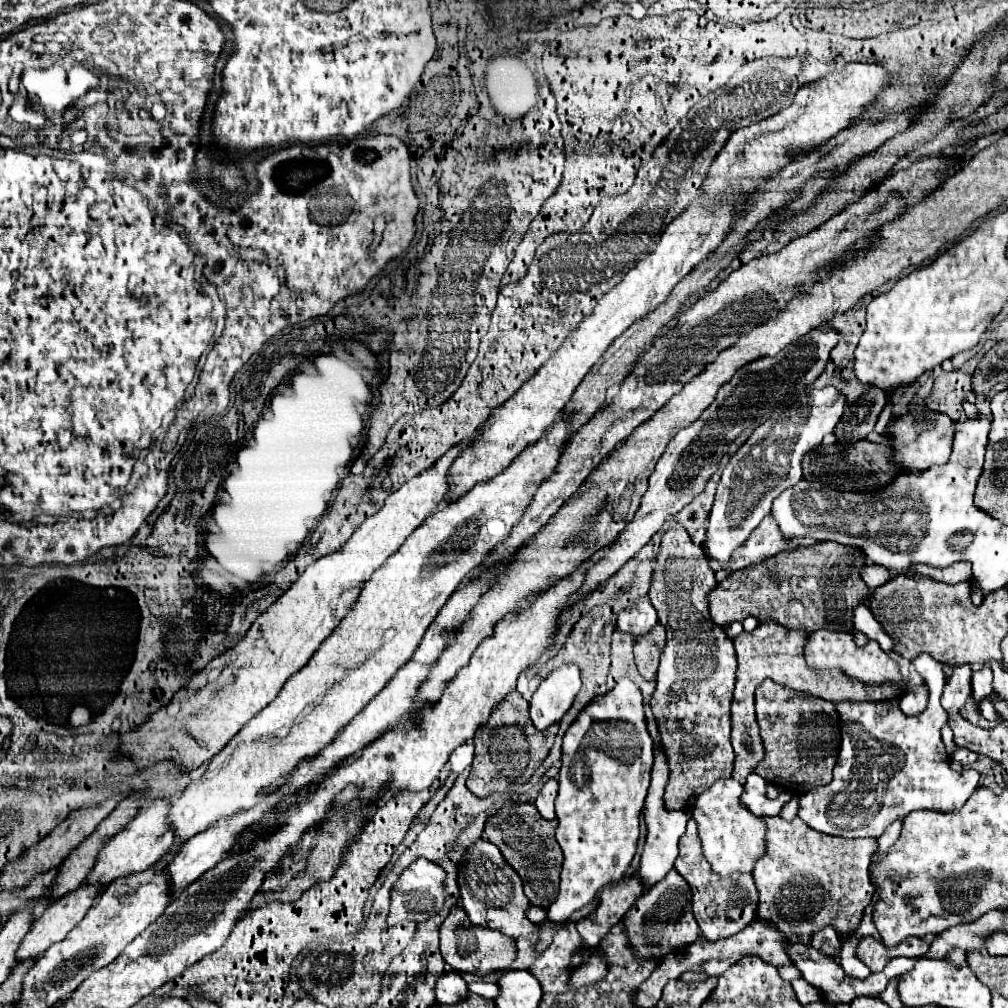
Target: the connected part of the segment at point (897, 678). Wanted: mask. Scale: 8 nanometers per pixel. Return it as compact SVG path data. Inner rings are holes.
M814 631L808 637L806 643L806 661L814 669L842 669L848 677L858 679L862 683L884 683L884 681L894 681L902 685L902 675L900 667L894 659L890 659L876 641L870 641L866 647L856 647L852 633L840 633L840 631Z

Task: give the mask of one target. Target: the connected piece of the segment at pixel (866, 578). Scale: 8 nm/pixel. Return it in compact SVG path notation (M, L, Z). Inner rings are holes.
M868 563L868 565L864 565L864 567L862 567L860 577L862 577L862 581L864 581L870 589L876 589L876 587L880 587L882 583L886 583L892 575L888 573L888 569L886 569L886 567L880 567L880 565Z

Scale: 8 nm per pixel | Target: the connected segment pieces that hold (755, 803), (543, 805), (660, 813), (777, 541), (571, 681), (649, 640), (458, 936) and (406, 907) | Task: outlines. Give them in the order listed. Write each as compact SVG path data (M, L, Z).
M748 779L744 783L744 791L740 795L740 805L748 809L756 817L766 815L778 815L780 807L792 799L793 794L789 791L782 791L775 799L766 797L766 781L760 779Z
M548 779L548 781L544 783L544 787L540 789L536 801L534 801L538 813L540 813L544 819L556 819L556 813L554 813L556 793L558 793L558 781L556 781L556 779Z
M658 735L656 747L654 747L654 765L652 765L652 773L650 773L652 779L650 779L650 789L648 789L648 795L646 795L646 805L644 805L644 821L646 821L646 827L648 827L648 837L646 837L646 845L644 845L644 853L642 853L642 859L640 859L640 869L638 869L638 875L642 877L644 889L650 889L658 881L662 881L666 877L666 873L674 867L674 861L678 857L678 841L680 841L678 837L682 837L686 833L686 823L692 817L690 811L668 811L668 809L664 809L662 795L664 795L664 789L666 789L666 783L668 783L668 775L670 775L670 769L668 769L664 745L662 745L660 735Z
M766 515L764 521L752 531L752 535L742 543L742 547L738 547L728 563L718 563L714 559L710 559L710 569L714 569L714 573L726 571L726 573L734 573L738 569L746 569L750 565L756 565L758 561L766 561L782 551L794 551L796 545L792 543L792 539L784 537L784 533L778 529L778 523L772 519L772 515Z
M562 665L548 673L530 701L530 717L536 729L544 731L570 709L580 691L580 669L576 665Z
M660 623L654 625L654 629L650 629L650 633L646 633L646 637L636 637L634 639L636 667L638 667L640 675L648 681L656 677L664 643L666 643L666 631Z
M452 907L444 923L440 925L440 953L454 971L470 973L476 977L504 971L516 959L516 951L516 941L510 941L510 937L502 937L502 933L494 933L492 929L472 925L462 907Z
M420 857L416 861L412 861L402 875L396 879L396 883L392 885L390 891L390 913L386 917L388 925L396 925L400 921L426 921L430 917L434 917L442 905L444 905L444 891L442 891L442 881L444 881L444 871L430 863L428 859Z

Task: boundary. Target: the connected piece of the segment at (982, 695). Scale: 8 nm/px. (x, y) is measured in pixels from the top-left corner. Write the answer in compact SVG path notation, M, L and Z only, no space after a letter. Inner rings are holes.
M976 671L972 675L972 701L978 705L982 699L988 699L992 693L992 677L990 671Z

